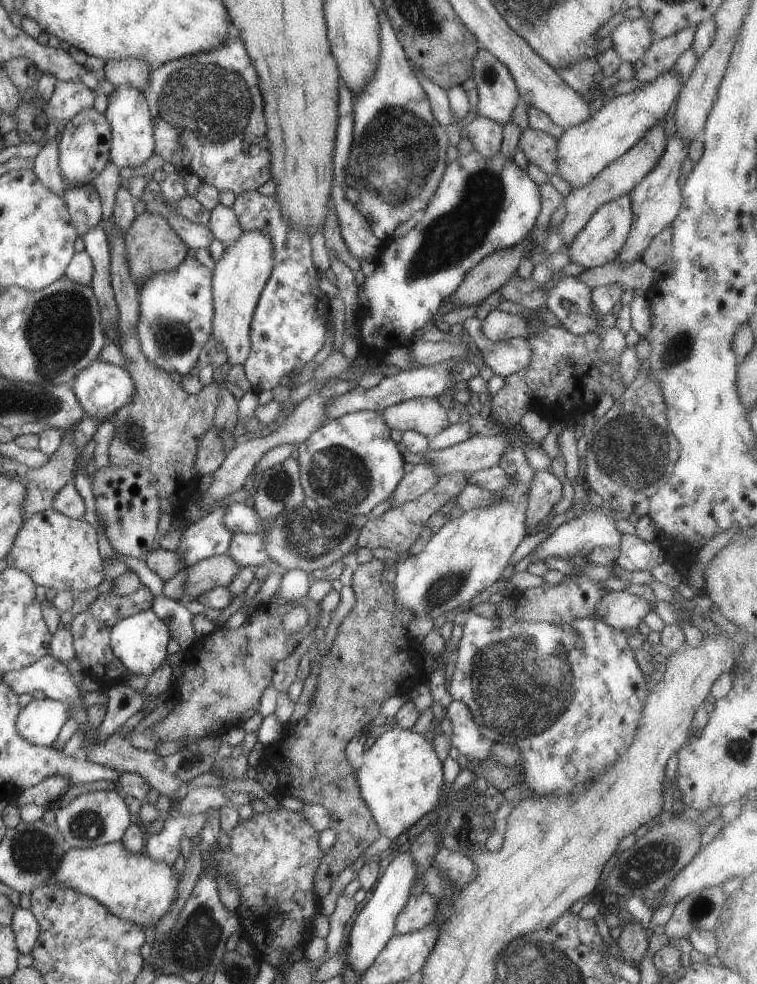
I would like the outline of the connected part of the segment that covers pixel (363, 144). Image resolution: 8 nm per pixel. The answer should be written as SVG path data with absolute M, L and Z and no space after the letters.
M384 7L377 13L377 24L379 56L375 60L373 78L357 96L353 96L353 138L347 160L347 172L343 178L351 179L355 183L351 188L358 192L359 198L353 206L365 218L375 238L384 243L392 238L398 225L409 220L415 212L424 210L431 196L435 194L443 170L447 168L446 150L449 142L445 128L441 127L431 113L428 98L409 67L405 52L396 38L395 30L391 28Z

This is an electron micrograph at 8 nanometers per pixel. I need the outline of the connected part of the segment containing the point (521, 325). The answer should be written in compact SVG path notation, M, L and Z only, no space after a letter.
M491 309L487 316L479 322L478 327L481 336L485 336L487 340L501 342L517 336L527 337L529 320L525 314L516 316L498 309Z

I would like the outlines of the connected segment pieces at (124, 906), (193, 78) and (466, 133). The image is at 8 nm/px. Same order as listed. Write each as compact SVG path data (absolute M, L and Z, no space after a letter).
M121 840L90 848L71 848L61 856L50 882L99 902L110 914L148 928L157 926L176 897L176 886L181 879L169 862L155 862L142 851L127 852Z
M225 36L223 42L209 50L185 54L151 70L147 76L147 88L143 88L142 94L153 122L153 153L164 163L172 164L177 172L193 173L202 184L235 195L245 190L257 190L270 178L269 150L261 112L263 106L259 106L257 74L241 48L239 38Z
M476 115L471 122L464 124L459 129L460 138L469 138L474 150L483 156L493 156L500 150L501 132L504 124L497 124Z

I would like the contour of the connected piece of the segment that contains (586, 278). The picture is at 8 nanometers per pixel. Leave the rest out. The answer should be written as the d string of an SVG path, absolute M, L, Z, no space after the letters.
M614 259L599 267L585 269L574 278L589 289L608 283L619 283L624 289L632 289L635 293L644 294L653 284L653 270L642 264L640 260L621 264L619 260Z

